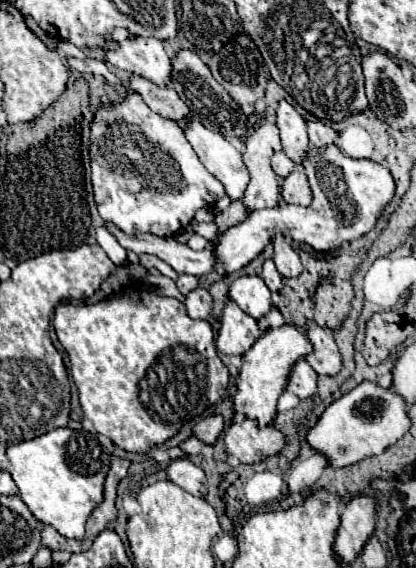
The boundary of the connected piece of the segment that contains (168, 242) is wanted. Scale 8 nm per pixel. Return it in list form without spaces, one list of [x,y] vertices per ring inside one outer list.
[[[112,223],[106,225],[108,231],[116,235],[122,247],[134,253],[152,253],[172,265],[178,273],[192,273],[192,275],[208,275],[216,269],[216,257],[212,247],[208,245],[202,251],[192,251],[188,245],[178,243],[174,237],[156,237],[150,233],[142,235],[126,235]]]

